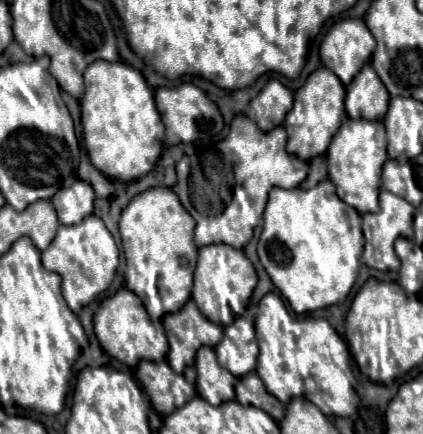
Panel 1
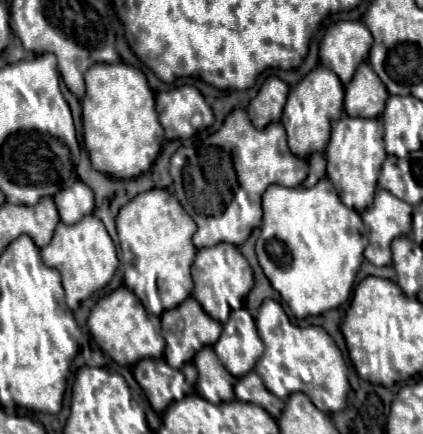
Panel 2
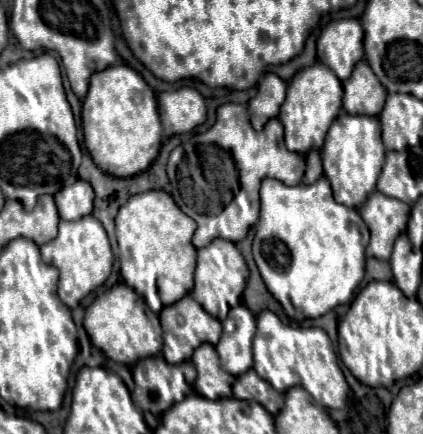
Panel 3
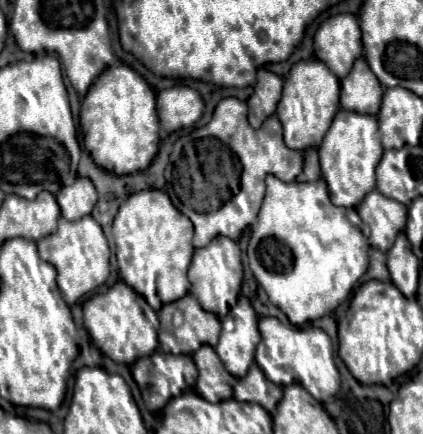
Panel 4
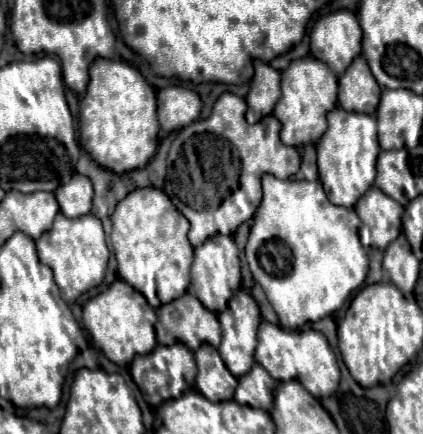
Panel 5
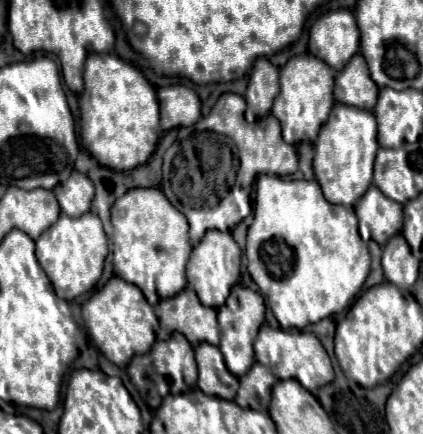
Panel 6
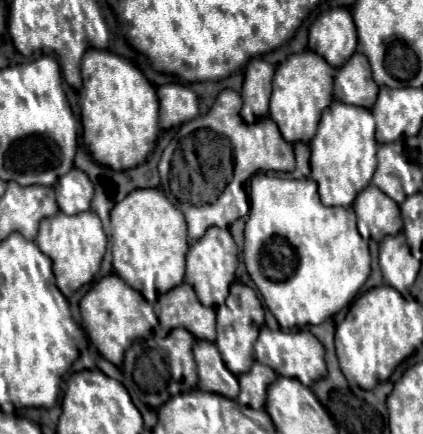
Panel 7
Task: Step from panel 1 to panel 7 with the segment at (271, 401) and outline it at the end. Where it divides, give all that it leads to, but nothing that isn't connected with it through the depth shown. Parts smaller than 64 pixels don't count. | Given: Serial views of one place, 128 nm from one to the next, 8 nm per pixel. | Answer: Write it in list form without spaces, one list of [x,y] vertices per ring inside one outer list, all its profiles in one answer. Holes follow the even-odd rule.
[[[254,362],[254,366],[246,372],[238,376],[240,393],[237,402],[241,406],[249,406],[253,409],[264,408],[266,402],[266,388],[276,380],[276,374],[272,372],[272,368]]]

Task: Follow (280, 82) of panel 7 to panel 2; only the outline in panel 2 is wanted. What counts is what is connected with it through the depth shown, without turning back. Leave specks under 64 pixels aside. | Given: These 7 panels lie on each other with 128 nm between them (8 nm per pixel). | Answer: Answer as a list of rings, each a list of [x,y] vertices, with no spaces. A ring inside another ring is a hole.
[[[316,66],[292,88],[280,122],[288,132],[288,146],[296,156],[306,160],[314,152],[324,152],[330,140],[332,122],[336,122],[342,114],[342,100],[344,86],[340,84],[340,78],[324,66]]]

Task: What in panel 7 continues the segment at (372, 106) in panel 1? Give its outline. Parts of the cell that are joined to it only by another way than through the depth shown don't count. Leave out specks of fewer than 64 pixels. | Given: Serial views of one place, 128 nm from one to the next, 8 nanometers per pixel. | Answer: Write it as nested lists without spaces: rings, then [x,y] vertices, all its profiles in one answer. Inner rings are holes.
[[[354,54],[338,72],[334,80],[336,100],[352,106],[372,108],[378,96],[378,84],[372,78],[370,64],[364,54]]]

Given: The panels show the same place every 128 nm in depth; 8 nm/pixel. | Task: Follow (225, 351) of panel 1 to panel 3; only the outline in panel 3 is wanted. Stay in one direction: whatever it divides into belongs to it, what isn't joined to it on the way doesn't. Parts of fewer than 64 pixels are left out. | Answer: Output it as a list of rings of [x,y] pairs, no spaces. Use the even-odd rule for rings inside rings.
[[[246,306],[231,308],[222,322],[222,335],[216,344],[222,368],[232,376],[252,368],[252,336],[256,334],[254,314]]]

